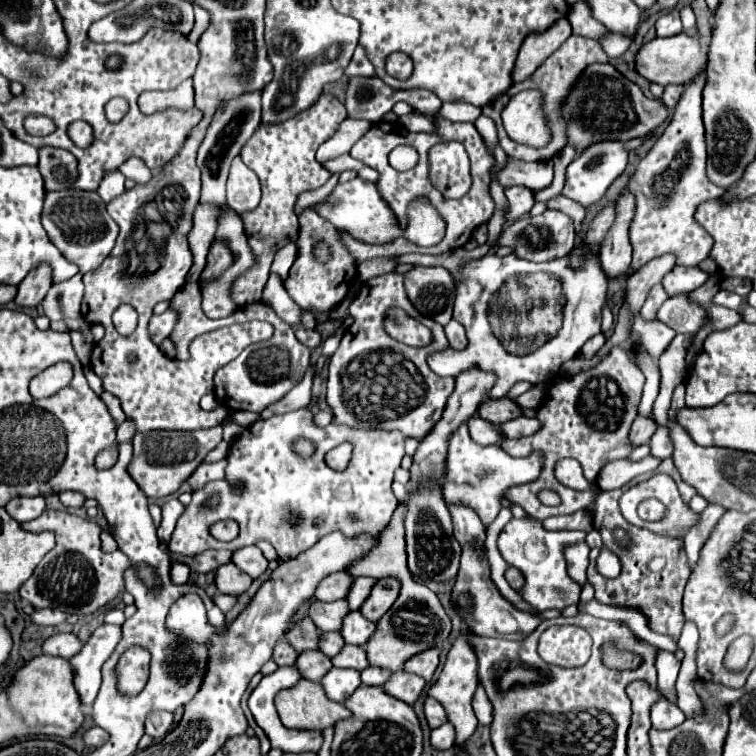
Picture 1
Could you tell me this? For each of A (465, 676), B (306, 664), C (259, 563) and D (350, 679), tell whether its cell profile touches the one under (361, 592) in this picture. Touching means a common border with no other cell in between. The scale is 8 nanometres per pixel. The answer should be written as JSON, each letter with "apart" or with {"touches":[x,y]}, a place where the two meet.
{"A":"apart","B":"apart","C":"apart","D":"apart"}

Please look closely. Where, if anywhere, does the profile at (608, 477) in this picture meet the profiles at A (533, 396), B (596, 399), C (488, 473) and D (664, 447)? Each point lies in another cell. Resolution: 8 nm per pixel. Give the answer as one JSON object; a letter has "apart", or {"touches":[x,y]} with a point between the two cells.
{"A":"apart","B":{"touches":[603,467]},"C":"apart","D":{"touches":[656,456]}}

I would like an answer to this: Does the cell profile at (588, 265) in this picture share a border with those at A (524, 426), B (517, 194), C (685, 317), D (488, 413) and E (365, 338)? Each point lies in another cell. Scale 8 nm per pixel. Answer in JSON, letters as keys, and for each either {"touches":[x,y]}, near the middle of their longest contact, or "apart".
{"A":"apart","B":"apart","C":"apart","D":{"touches":[495,399]},"E":{"touches":[432,369]}}

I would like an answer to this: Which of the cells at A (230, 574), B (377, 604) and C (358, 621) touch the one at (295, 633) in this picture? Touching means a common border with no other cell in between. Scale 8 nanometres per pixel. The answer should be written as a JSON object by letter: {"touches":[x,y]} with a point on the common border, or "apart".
{"A":"apart","B":"apart","C":"apart"}

